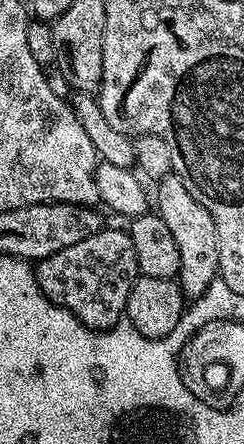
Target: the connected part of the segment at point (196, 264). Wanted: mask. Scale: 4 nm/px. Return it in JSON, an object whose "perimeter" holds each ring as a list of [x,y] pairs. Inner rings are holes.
{"perimeter":[[[170,173],[165,178],[155,183],[154,206],[162,220],[166,220],[166,228],[174,235],[174,241],[178,244],[178,260],[180,261],[180,272],[178,281],[180,290],[184,293],[185,299],[195,300],[204,295],[206,288],[217,281],[220,265],[218,256],[218,232],[214,228],[214,216],[190,196],[190,188],[177,174]]]}

